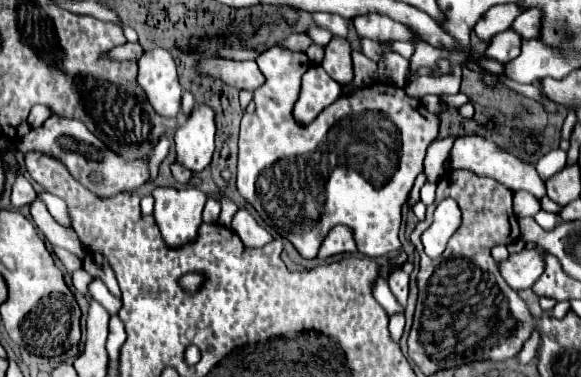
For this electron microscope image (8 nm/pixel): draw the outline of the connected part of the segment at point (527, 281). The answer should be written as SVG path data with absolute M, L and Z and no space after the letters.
M524 248L518 254L510 254L508 260L498 262L498 270L506 284L514 290L530 288L538 276L542 274L542 250L536 248Z

